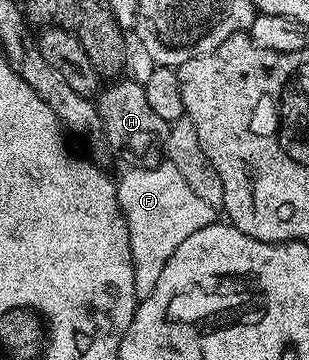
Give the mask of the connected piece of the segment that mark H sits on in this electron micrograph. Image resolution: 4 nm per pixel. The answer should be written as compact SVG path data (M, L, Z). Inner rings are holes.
M117 79L115 82L103 89L98 96L98 107L100 110L100 123L102 125L102 136L108 139L112 152L120 160L125 160L125 165L133 168L153 168L162 163L166 156L166 145L168 142L169 121L162 119L156 111L146 102L146 90L143 83L132 80Z

